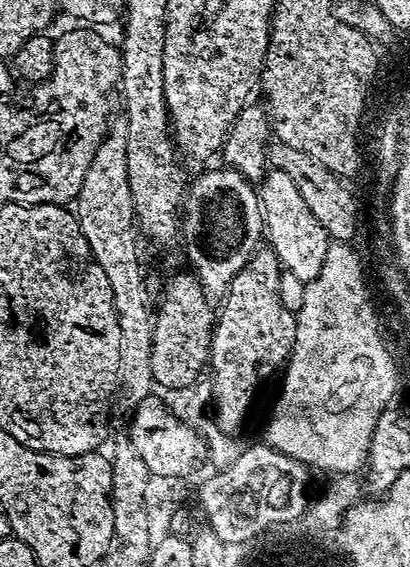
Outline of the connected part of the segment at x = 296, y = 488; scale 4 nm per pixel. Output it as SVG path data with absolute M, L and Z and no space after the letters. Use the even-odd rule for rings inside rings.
M219 428L205 430L206 451L209 453L209 460L213 462L215 473L205 479L199 490L199 504L203 508L211 508L211 519L209 525L215 534L225 543L238 546L242 540L253 538L261 534L263 530L285 526L286 522L293 522L303 517L306 508L311 503L307 492L311 482L312 471L308 465L291 458L282 452L275 451L264 442L258 442L251 448L245 449L239 456L227 462L227 440L228 435Z

